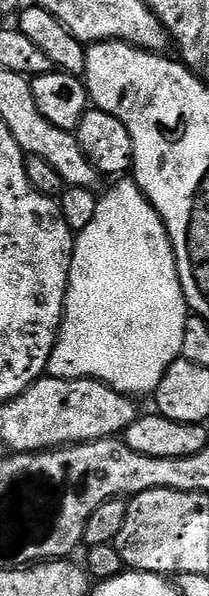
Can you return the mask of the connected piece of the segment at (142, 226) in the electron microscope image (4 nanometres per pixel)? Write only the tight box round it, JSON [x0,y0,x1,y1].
[47,177,190,397]

